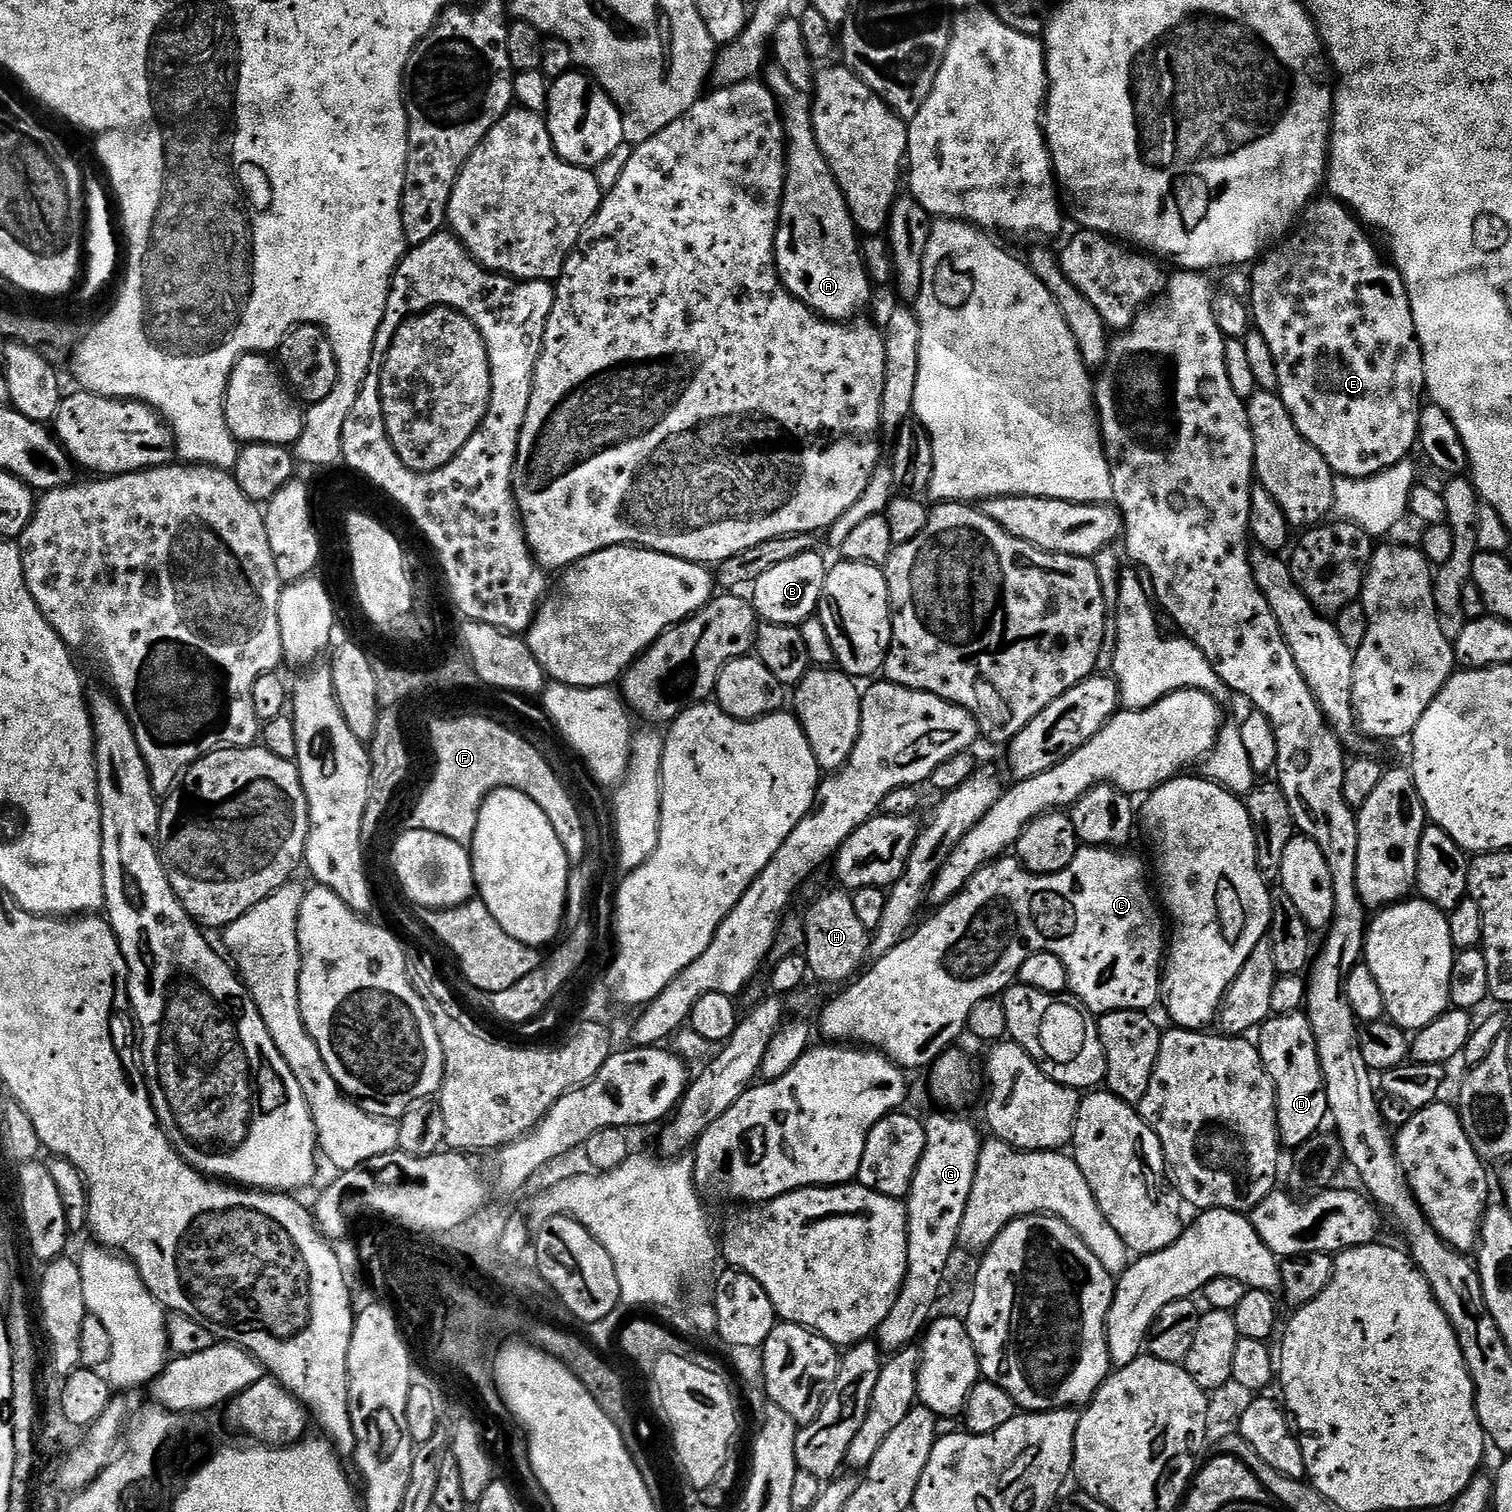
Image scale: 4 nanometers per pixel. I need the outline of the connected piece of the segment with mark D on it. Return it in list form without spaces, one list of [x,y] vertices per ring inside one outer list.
[[[1303,1011],[1271,1015],[1258,1029],[1260,1057],[1276,1087],[1276,1121],[1285,1149],[1303,1146],[1329,1119],[1328,1098],[1312,1027]]]

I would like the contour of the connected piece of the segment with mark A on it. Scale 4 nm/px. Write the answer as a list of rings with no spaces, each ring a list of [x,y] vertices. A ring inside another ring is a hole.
[[[775,66],[769,67],[762,76],[763,83],[776,95],[780,105],[780,116],[784,120],[784,139],[786,141],[786,163],[784,165],[784,197],[780,203],[780,221],[776,227],[776,269],[780,280],[792,297],[806,305],[812,311],[833,322],[852,322],[859,312],[868,308],[872,300],[874,285],[868,277],[864,265],[862,240],[858,235],[855,222],[848,209],[846,198],[836,181],[836,175],[830,170],[826,158],[820,149],[820,143],[812,121],[813,97],[800,92],[786,74]]]

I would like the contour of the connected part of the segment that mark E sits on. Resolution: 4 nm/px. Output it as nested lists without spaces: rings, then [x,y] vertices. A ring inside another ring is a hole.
[[[1335,198],[1320,199],[1313,199],[1312,203],[1305,208],[1304,215],[1300,217],[1291,234],[1283,237],[1275,247],[1265,251],[1255,261],[1250,272],[1252,282],[1251,319],[1254,321],[1255,331],[1260,332],[1262,337],[1266,338],[1266,343],[1270,345],[1270,354],[1274,354],[1274,366],[1278,366],[1279,398],[1286,406],[1290,418],[1294,418],[1294,426],[1298,426],[1302,435],[1324,455],[1326,462],[1337,477],[1373,476],[1394,466],[1399,460],[1409,459],[1408,451],[1417,447],[1420,434],[1420,410],[1426,396],[1424,359],[1420,349],[1420,339],[1414,326],[1410,298],[1404,285],[1404,279],[1400,277],[1399,268],[1393,266],[1389,261],[1388,265],[1380,257],[1379,250],[1372,245],[1371,238],[1364,233],[1365,225],[1339,200]]]

